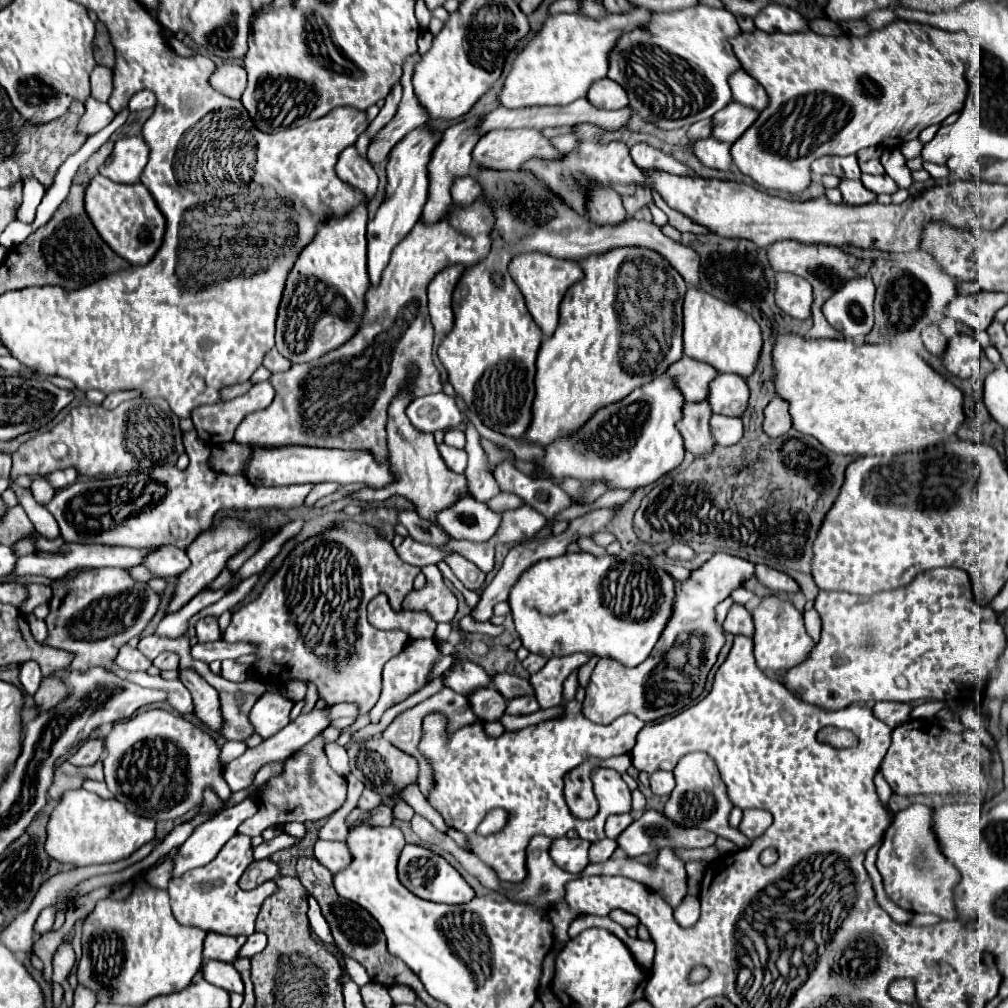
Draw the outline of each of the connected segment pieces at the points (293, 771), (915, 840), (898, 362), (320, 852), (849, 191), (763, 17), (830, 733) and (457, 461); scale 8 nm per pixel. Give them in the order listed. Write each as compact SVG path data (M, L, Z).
M314 737L308 745L304 745L298 753L294 753L286 761L286 771L280 777L274 777L266 783L260 799L258 799L258 813L246 819L238 831L246 833L248 837L262 835L264 829L272 825L284 825L290 821L318 821L328 817L336 809L340 809L346 801L346 779L340 777L330 765L324 755L324 741L322 737Z
M914 803L894 813L892 825L884 835L884 843L878 851L876 867L884 879L886 895L902 909L910 913L934 913L942 919L956 919L954 889L962 875L942 853L940 841L932 827L934 809L922 803Z
M778 335L778 341L774 345L774 367L776 367L776 393L782 395L790 403L790 415L794 429L816 437L826 449L840 455L898 455L908 451L924 451L928 447L940 445L956 435L956 431L962 427L966 415L964 415L964 393L952 385L948 379L944 379L940 373L936 373L920 355L906 347L896 347L896 343L882 341L882 343L864 343L854 345L852 341L836 341L836 339L802 339L798 335Z
M318 839L318 843L314 845L314 855L332 873L344 871L352 863L352 853L350 853L348 845L338 843L338 841L322 841L322 839Z
M842 179L838 185L844 203L848 205L864 205L864 203L872 203L876 201L876 193L870 193L870 189L866 189L862 185L862 181L852 181L852 179Z
M768 5L756 17L754 23L758 29L766 33L782 31L782 33L798 33L810 29L810 21L798 11L784 5Z
M824 729L818 735L822 741L830 741L834 747L854 747L858 739L850 731L836 731L836 729Z
M438 443L438 451L444 463L448 465L448 469L452 469L454 473L464 473L466 469L466 451L464 449L454 449L446 443Z

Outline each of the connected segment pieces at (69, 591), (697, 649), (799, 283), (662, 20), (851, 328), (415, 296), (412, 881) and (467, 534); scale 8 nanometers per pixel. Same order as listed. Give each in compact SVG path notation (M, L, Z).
M82 569L78 577L72 581L56 581L52 585L54 595L50 599L50 615L46 617L48 625L48 639L46 645L66 649L76 653L76 659L72 661L70 669L88 669L94 665L102 665L108 669L114 669L122 679L134 681L144 688L160 689L166 693L166 697L174 697L174 703L180 705L186 701L188 711L190 699L186 699L186 691L182 691L182 683L178 679L164 680L160 676L148 675L148 673L130 673L116 667L114 657L118 649L132 637L140 635L142 629L148 625L152 615L158 609L160 597L156 591L152 591L146 583L134 581L126 569Z
M716 553L710 561L692 571L690 579L676 583L674 613L652 655L632 669L618 665L618 661L600 659L586 687L582 715L598 725L608 725L618 715L626 713L650 723L668 715L676 715L692 705L704 691L706 677L724 645L724 629L716 625L714 607L752 575L754 565L750 561L728 553Z
M776 273L776 305L796 319L810 317L812 287L806 279L794 273Z
M696 5L682 11L658 13L646 29L630 31L626 33L626 37L622 37L622 41L618 41L614 53L610 55L608 77L618 81L626 89L630 107L638 111L644 121L654 123L660 129L678 129L702 119L710 119L732 101L728 79L730 75L740 71L742 65L734 55L728 39L736 37L738 33L740 25L728 9Z
M870 273L846 281L826 303L822 313L826 321L846 339L870 333L874 325L874 281Z
M480 195L470 205L452 205L452 209L442 217L438 223L424 223L418 221L414 229L394 247L388 267L382 273L382 279L378 285L372 285L366 293L366 321L362 321L362 329L350 339L346 345L326 353L324 357L292 365L284 373L272 375L272 385L276 389L276 397L270 407L264 411L256 411L244 417L244 421L238 425L234 433L234 441L248 447L284 447L294 445L294 441L300 441L300 445L312 445L312 447L336 447L336 449L370 449L378 457L388 457L386 453L386 409L390 405L390 399L400 389L400 385L406 379L406 367L412 363L418 369L418 375L414 383L410 385L412 395L430 395L442 391L440 375L432 363L432 337L434 329L428 315L428 285L440 273L442 269L462 263L466 267L476 265L478 261L486 259L492 251L492 229L494 229L494 209L486 201L484 195Z
M406 845L402 849L400 861L398 861L398 877L406 889L410 889L414 895L436 901L436 903L450 903L450 905L460 905L468 903L476 897L476 891L466 883L466 879L440 855L432 853L430 849L424 849L420 845Z
M462 497L450 507L438 511L436 523L454 539L488 541L502 523L502 513L492 511L486 503L472 497Z

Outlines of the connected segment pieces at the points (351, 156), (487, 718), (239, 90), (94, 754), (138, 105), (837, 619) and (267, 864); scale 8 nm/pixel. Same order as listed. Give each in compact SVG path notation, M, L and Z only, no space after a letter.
M348 147L336 165L336 173L342 175L346 183L354 183L354 187L362 189L368 197L368 201L374 197L376 187L378 187L378 177L372 165L358 155L356 147Z
M484 687L476 693L472 693L468 697L468 701L470 701L476 717L482 719L484 723L500 721L500 717L506 713L506 703L508 703L496 689L490 689L490 687Z
M226 63L210 75L210 85L230 99L240 99L246 89L246 71L242 65Z
M88 739L68 761L72 765L94 765L100 761L104 751L104 741L102 739Z
M138 91L132 95L128 107L130 111L142 111L142 109L150 109L156 105L156 97L152 91Z
M952 567L930 569L906 587L874 595L820 591L814 607L822 617L820 641L802 665L782 673L782 685L804 703L826 711L838 711L860 701L978 701L1006 643L996 611L978 605L968 573Z
M260 859L260 861L254 861L246 873L240 877L240 887L242 889L254 889L256 885L260 885L262 881L268 881L268 879L278 879L280 877L280 867L276 861L272 859Z

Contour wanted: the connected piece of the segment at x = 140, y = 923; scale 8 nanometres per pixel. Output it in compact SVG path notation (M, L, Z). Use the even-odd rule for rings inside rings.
M138 883L130 897L114 901L102 899L96 903L94 911L88 915L82 931L82 957L76 969L78 983L90 989L96 995L98 1003L116 1003L116 1005L130 1005L142 1007L150 999L176 993L186 989L194 975L202 967L202 945L206 933L202 929L190 929L186 925L178 925L170 911L168 893L162 889L148 887L146 883Z

